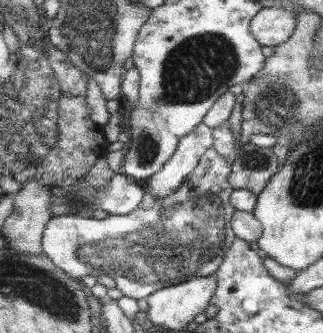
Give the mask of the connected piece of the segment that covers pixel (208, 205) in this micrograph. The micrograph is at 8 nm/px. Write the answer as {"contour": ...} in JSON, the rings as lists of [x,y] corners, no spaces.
{"contour":[[[212,147],[207,148],[193,171],[168,197],[153,198],[145,191],[142,201],[133,211],[123,215],[111,214],[103,219],[69,214],[53,216],[42,231],[42,252],[55,267],[67,272],[71,279],[87,274],[97,277],[98,273],[104,273],[113,279],[123,296],[136,300],[145,299],[154,291],[191,278],[213,275],[236,238],[230,225],[235,210],[230,204],[234,189],[230,185],[229,175],[229,159],[223,158]]]}

